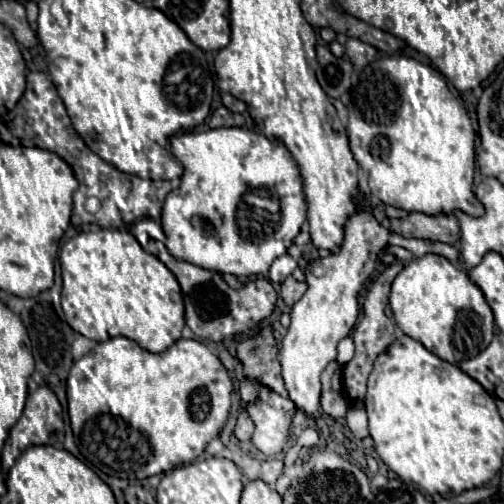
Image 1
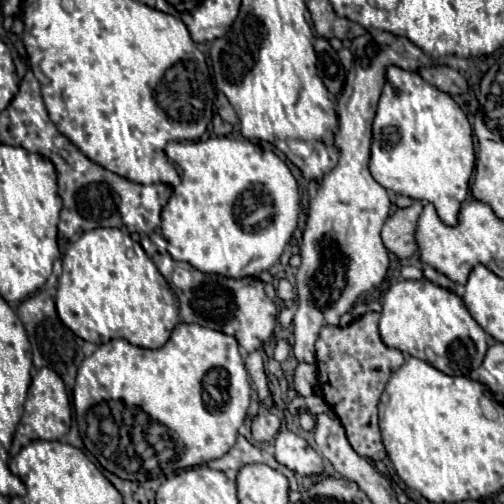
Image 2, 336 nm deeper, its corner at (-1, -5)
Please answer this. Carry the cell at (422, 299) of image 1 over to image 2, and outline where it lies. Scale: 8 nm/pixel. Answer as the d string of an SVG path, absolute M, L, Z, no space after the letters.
M402 280L390 286L382 300L380 336L386 346L416 356L444 374L468 376L486 356L488 336L470 316L464 300L430 280Z

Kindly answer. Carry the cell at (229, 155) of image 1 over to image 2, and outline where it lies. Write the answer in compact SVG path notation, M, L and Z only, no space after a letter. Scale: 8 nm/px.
M212 136L208 140L170 141L166 156L180 168L182 182L174 188L168 204L162 208L162 236L174 260L188 262L200 272L230 278L258 276L270 270L290 242L300 214L298 184L290 168L272 152L250 140L232 140Z

